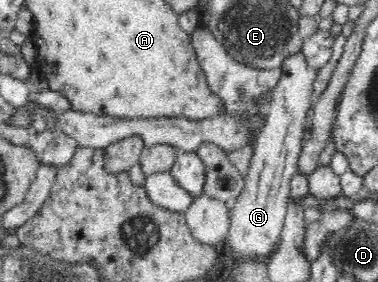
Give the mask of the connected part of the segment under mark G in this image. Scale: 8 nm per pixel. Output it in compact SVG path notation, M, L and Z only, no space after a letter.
M302 51L293 53L281 65L281 77L273 87L273 94L265 110L265 123L256 135L257 145L254 148L247 175L244 177L243 192L229 206L229 233L226 242L235 258L245 260L267 260L277 250L281 238L287 209L291 196L291 178L298 171L298 159L302 152L302 137L305 130L307 111L311 109L311 92L317 70L305 61Z

